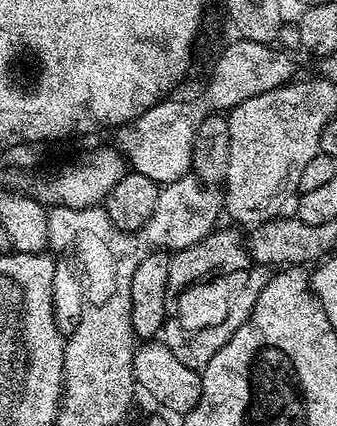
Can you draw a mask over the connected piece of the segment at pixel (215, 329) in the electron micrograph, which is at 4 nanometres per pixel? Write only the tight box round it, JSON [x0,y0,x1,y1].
[162,265,268,369]

